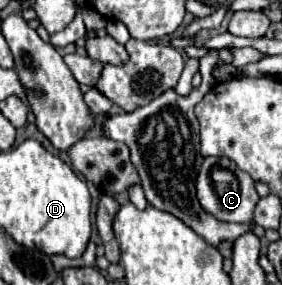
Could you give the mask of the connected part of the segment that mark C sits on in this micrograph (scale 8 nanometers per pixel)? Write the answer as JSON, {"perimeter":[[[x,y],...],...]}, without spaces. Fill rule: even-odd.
{"perimeter":[[[205,158],[199,176],[197,176],[197,200],[201,208],[213,214],[221,222],[251,222],[255,204],[259,202],[259,194],[255,190],[253,178],[237,168],[231,160],[225,158]],[[231,178],[231,180],[227,180]]]}

